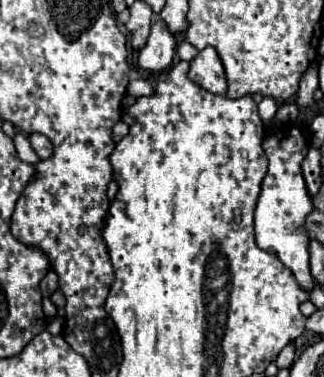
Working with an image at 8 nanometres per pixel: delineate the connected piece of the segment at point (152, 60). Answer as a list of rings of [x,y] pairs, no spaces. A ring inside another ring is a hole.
[[[157,17],[151,25],[147,45],[139,53],[139,67],[151,73],[159,73],[171,65],[173,55],[175,55],[175,37],[169,31],[167,23],[161,17]]]

